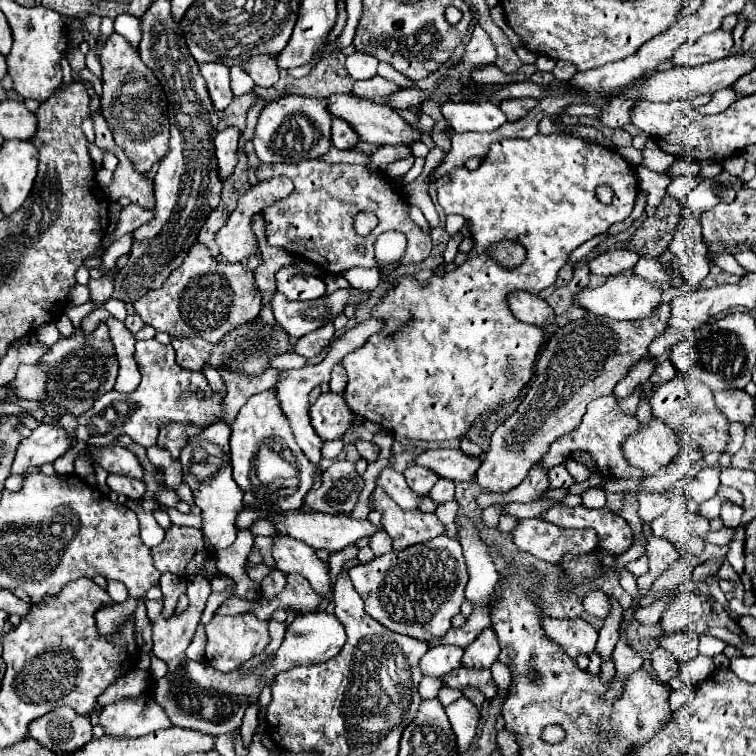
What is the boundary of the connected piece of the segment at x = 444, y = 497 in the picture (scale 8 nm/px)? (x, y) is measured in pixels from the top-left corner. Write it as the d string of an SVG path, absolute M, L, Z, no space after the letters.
M440 478L440 480L436 482L436 486L430 490L430 496L432 496L436 502L440 502L440 504L454 500L454 482Z

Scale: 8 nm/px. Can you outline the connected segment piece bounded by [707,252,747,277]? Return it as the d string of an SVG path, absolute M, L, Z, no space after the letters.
M708 252L708 259L723 271L730 274L738 275L739 277L744 276L747 272L738 264L735 258L729 254L712 254Z

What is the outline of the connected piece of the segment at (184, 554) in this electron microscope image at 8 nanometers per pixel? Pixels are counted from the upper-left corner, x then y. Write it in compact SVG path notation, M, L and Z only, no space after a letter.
M172 524L166 530L164 542L152 548L154 568L158 572L170 572L180 578L196 574L204 576L204 566L210 560L208 550L198 528Z

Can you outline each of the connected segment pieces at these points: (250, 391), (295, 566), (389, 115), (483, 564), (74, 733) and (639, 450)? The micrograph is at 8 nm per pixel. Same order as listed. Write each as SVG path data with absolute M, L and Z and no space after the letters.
M268 368L266 372L262 372L260 376L240 376L236 372L226 372L226 370L220 370L226 386L228 386L228 394L222 402L222 422L226 426L230 426L240 408L246 404L246 400L262 390L270 390L270 388L276 388L278 386L278 380L282 378L282 370L272 370Z
M276 536L272 556L276 560L276 568L282 572L298 572L304 576L310 586L322 596L332 600L332 578L330 566L318 558L316 550L298 542L290 536Z
M340 94L340 96L330 96L328 106L330 106L332 116L350 122L350 126L358 130L358 136L362 138L362 142L376 144L376 146L408 146L410 148L414 142L420 142L422 138L420 130L412 128L400 114L396 114L392 108L384 104L374 104L368 100L358 100L358 98Z
M462 520L462 530L458 534L458 540L464 548L464 558L470 574L470 580L466 584L466 598L472 604L482 604L488 600L494 584L500 580L500 574L492 564L488 546L482 544L476 534L478 528L474 528L472 522Z
M60 706L28 726L28 736L56 754L74 752L92 740L92 724L88 716L76 714L68 706Z
M652 420L650 426L642 426L642 430L626 440L622 446L626 452L626 460L644 472L644 478L654 476L660 468L674 462L682 450L678 434L658 422Z

